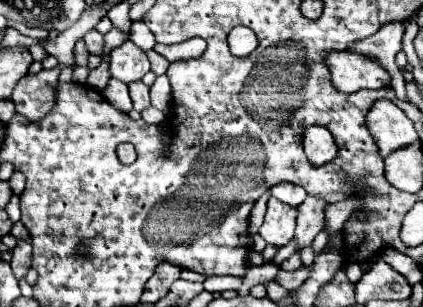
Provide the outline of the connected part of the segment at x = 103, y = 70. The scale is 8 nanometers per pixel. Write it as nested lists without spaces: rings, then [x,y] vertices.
[[[98,67],[98,69],[96,69],[92,75],[90,75],[90,81],[88,81],[88,85],[90,85],[90,87],[94,87],[94,89],[98,89],[98,91],[102,91],[102,89],[106,87],[108,79],[110,79],[108,67]]]

